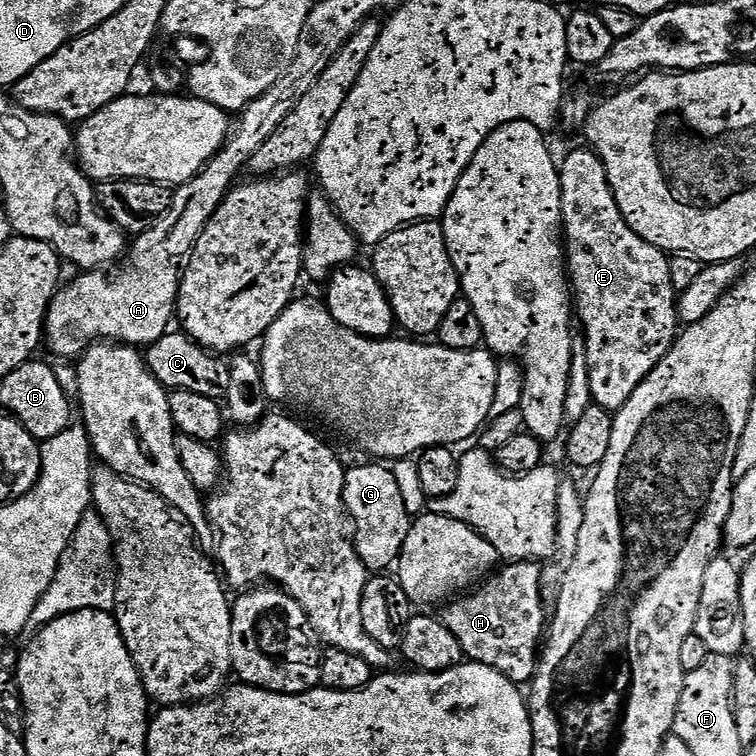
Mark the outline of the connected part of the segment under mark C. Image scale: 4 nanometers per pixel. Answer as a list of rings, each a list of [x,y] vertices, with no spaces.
[[[169,330],[161,340],[147,345],[146,361],[150,374],[168,392],[189,392],[203,394],[205,398],[223,401],[230,389],[231,370],[227,359],[206,351],[200,344],[193,342],[180,330]]]

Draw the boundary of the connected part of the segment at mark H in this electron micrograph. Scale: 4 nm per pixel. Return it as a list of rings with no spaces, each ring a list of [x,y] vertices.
[[[508,562],[503,566],[504,569],[501,567],[495,574],[489,575],[471,594],[461,595],[445,603],[442,608],[444,613],[439,613],[438,618],[446,630],[458,638],[458,646],[462,646],[465,657],[471,663],[490,666],[503,672],[517,686],[528,686],[536,678],[538,661],[542,655],[542,641],[546,636],[544,596],[540,593],[541,565],[536,562]]]

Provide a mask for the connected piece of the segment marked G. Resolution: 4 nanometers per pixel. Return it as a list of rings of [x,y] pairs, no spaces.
[[[376,462],[350,468],[344,475],[344,507],[352,523],[356,553],[365,568],[370,572],[384,572],[390,564],[395,565],[412,520],[404,508],[393,471]]]

